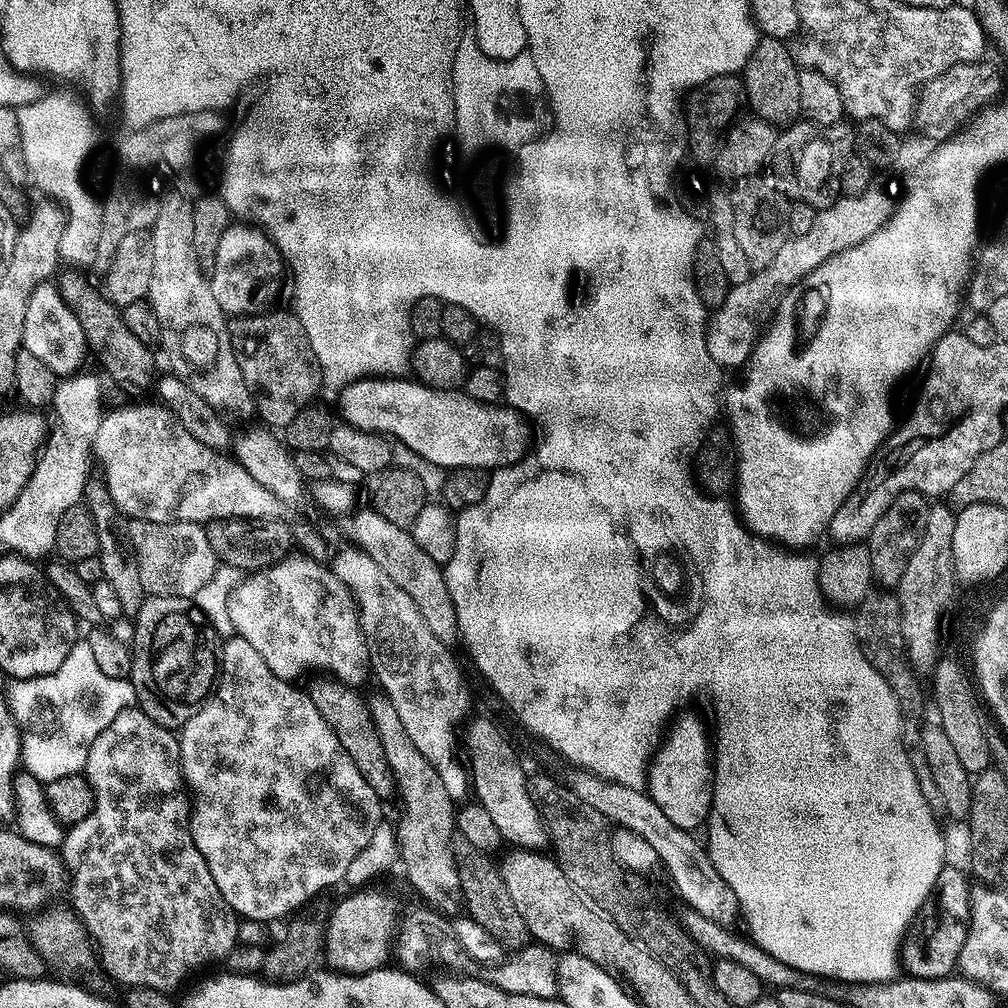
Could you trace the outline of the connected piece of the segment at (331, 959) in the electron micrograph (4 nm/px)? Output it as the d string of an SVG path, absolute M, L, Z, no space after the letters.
M356 890L348 894L352 896L338 901L336 909L326 919L322 956L325 961L328 959L329 969L341 974L361 976L373 972L375 968L385 967L390 960L390 941L394 936L391 928L397 927L398 916L396 920L390 897L368 891Z

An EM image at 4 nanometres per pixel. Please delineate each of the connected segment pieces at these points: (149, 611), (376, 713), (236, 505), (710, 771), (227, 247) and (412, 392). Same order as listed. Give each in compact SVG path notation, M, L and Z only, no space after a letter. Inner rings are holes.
M148 596L134 619L136 629L130 639L132 670L130 679L136 687L136 704L158 726L179 730L201 704L212 695L218 679L218 652L212 649L213 629L206 614L187 596Z
M376 694L373 700L367 701L370 714L374 718L374 726L378 730L378 738L382 742L382 750L386 753L386 762L394 774L396 796L404 803L404 817L395 825L398 860L404 864L404 872L412 883L412 888L421 896L427 907L441 913L456 914L461 911L462 897L458 870L456 869L456 853L452 851L452 834L456 831L457 805L446 794L446 786L442 786L442 778L438 778L438 770L418 754L414 742L410 742L410 734L398 719L398 710L383 694Z
M136 404L133 408L116 408L112 413L101 415L98 430L92 436L94 460L104 471L102 483L108 488L110 498L125 517L149 520L164 524L168 520L189 520L207 525L214 520L251 518L262 521L281 515L282 502L262 482L247 472L240 461L223 451L203 445L181 426L176 415L163 404Z
M684 716L681 720L673 719L664 740L664 745L655 749L650 760L650 767L646 772L646 791L652 797L652 801L674 822L674 826L696 830L696 827L707 821L708 814L712 810L712 778L714 775L714 752L710 747L710 736L704 733L704 724L696 716Z
M248 222L229 223L218 242L216 257L210 262L212 293L218 306L232 318L263 313L267 304L275 302L280 279L286 276L286 261L271 236L259 226L244 223Z
M390 378L356 381L339 389L338 396L343 423L367 432L397 436L394 438L399 443L447 470L509 468L523 460L534 444L529 421L515 408L483 404L462 390L447 392L428 388L412 378Z

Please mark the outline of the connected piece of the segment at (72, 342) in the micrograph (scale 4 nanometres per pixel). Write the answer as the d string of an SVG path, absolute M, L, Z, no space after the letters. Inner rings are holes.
M49 282L38 286L30 294L30 306L26 306L26 326L24 327L23 351L36 355L39 360L50 366L57 378L67 378L79 373L86 355L85 337L78 318L71 312L70 306L60 297L55 283Z

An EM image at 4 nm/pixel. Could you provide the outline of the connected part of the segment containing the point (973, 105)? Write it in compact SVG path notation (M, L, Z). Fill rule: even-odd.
M990 62L971 64L956 64L953 68L956 80L950 88L936 88L935 81L929 81L923 87L925 92L918 100L914 122L923 136L932 140L931 143L944 143L958 132L980 109L983 109L992 99L993 92L1000 88L1000 80L994 76L995 66Z

